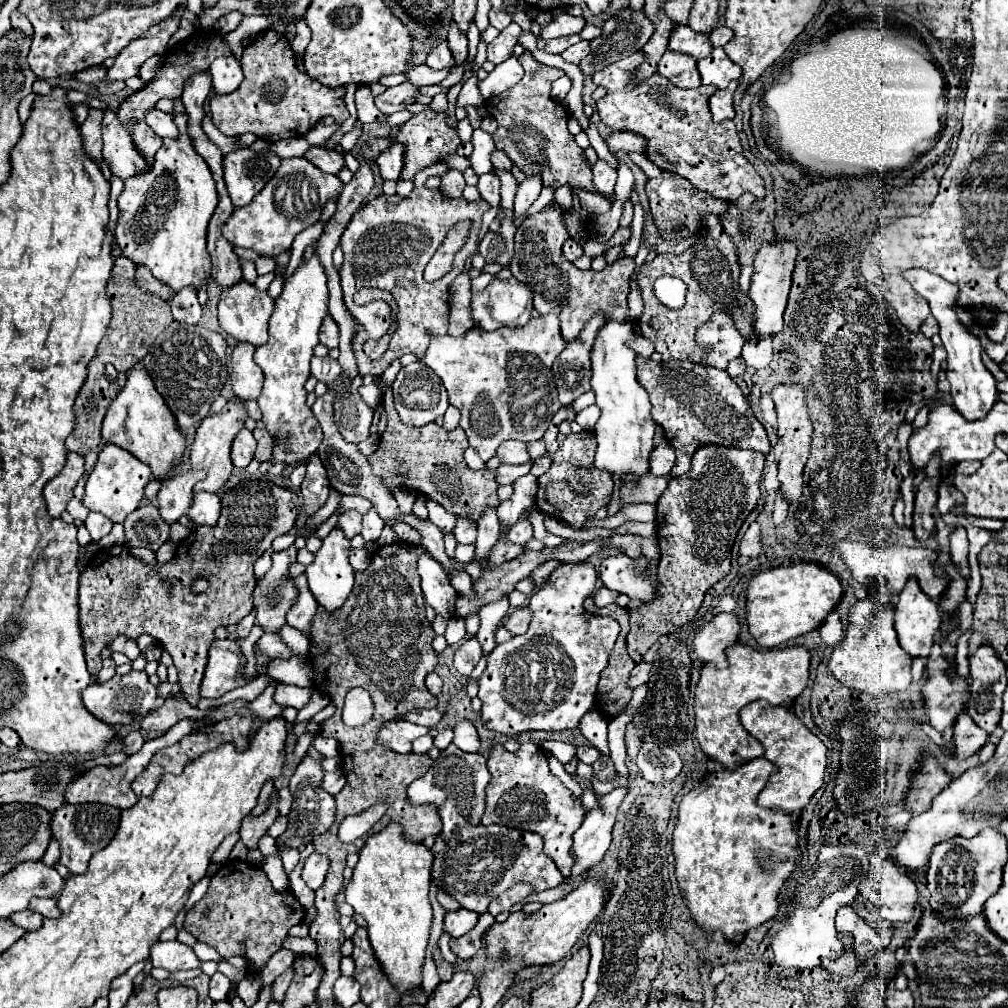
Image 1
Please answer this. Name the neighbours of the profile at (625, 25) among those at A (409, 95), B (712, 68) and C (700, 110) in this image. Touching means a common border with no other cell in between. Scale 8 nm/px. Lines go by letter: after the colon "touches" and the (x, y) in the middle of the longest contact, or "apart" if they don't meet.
A: apart
B: apart
C: touches (617, 60)

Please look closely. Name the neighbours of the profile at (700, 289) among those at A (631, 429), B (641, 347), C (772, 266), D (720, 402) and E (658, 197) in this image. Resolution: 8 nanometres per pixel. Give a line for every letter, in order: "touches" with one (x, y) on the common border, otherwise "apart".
A: touches (637, 328)
B: touches (649, 341)
C: touches (753, 314)
D: touches (684, 360)
E: touches (704, 216)

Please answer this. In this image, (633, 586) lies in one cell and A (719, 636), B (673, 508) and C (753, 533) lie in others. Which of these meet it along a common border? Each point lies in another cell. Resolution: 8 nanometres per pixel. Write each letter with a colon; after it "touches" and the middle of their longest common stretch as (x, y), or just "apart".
A: apart
B: touches (659, 593)
C: apart

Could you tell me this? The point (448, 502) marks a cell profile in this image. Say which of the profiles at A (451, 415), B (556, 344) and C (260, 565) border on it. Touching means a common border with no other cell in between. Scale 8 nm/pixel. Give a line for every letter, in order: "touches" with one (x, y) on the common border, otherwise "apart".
A: touches (447, 430)
B: touches (465, 434)
C: apart

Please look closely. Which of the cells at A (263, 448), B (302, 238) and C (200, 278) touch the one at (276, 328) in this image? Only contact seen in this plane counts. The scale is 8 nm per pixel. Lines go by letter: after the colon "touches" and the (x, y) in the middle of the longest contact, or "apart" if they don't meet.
A: touches (274, 441)
B: touches (295, 268)
C: apart

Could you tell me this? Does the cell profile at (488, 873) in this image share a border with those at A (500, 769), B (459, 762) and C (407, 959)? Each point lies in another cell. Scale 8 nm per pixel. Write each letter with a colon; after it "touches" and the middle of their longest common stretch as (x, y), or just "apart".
A: touches (539, 835)
B: touches (463, 826)
C: touches (431, 866)

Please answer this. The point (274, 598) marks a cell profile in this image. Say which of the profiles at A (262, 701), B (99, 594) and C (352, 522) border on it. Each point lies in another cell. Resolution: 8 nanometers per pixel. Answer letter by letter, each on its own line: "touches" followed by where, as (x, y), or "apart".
A: apart
B: touches (251, 594)
C: apart

